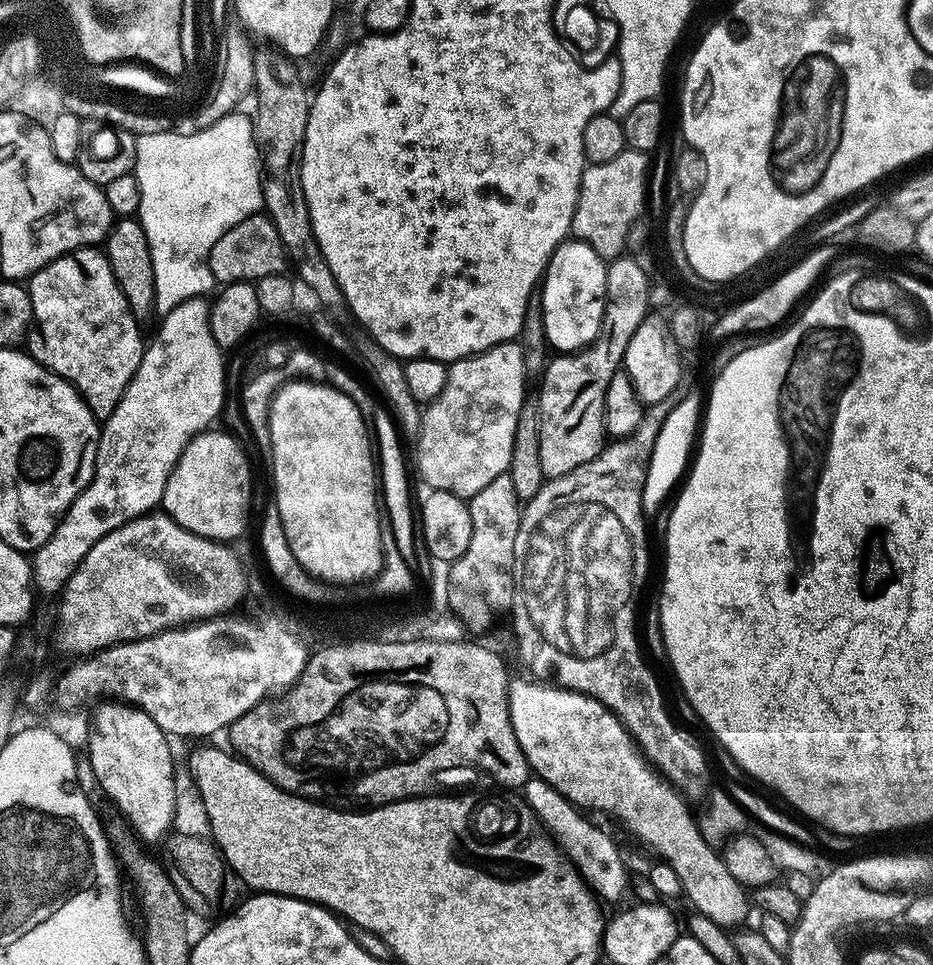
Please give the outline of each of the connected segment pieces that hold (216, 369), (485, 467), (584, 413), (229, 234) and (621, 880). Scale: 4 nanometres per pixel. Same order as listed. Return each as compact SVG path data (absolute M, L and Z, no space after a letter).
M207 299L187 300L174 310L163 313L156 341L149 343L142 354L142 362L130 378L114 414L103 421L96 455L96 469L90 482L74 498L74 502L60 517L60 525L50 534L43 546L37 548L31 557L32 582L44 592L63 593L64 585L78 570L82 558L90 554L94 542L106 534L118 530L126 522L139 516L149 515L163 501L166 482L193 438L211 429L224 410L226 393L225 353L214 342L210 330L208 313L210 304Z
M516 342L496 344L490 350L479 352L477 356L467 356L464 360L453 360L448 364L446 386L442 394L423 409L420 438L414 444L420 476L428 483L429 489L471 498L489 482L494 482L494 478L507 473L510 454L514 450L518 414L526 403L524 384L524 350Z
M621 254L608 264L606 274L606 298L604 299L604 321L600 327L600 335L593 344L571 354L556 354L549 359L542 379L539 381L540 397L540 445L542 446L542 470L545 477L570 474L578 466L590 462L600 455L606 447L604 431L604 402L606 386L610 386L610 378L621 371L626 354L626 346L630 338L634 338L634 330L642 326L642 322L650 314L649 305L649 269L640 265L632 254Z
M257 214L242 218L238 226L230 226L208 255L208 265L213 281L217 285L247 284L266 278L270 274L284 274L289 271L290 261L282 238L275 229L274 222L267 214Z
M529 778L529 780L524 783L522 799L524 803L530 806L530 810L536 815L536 819L544 825L544 831L556 841L560 851L567 856L569 863L571 863L576 872L579 873L585 885L587 885L601 901L620 900L627 892L630 892L630 884L628 888L628 868L624 865L624 860L620 857L620 852L616 849L615 842L612 841L598 825L591 824L591 822L584 817L587 815L585 815L581 809L571 804L562 794L558 794L558 790L554 786L550 786L539 778Z

